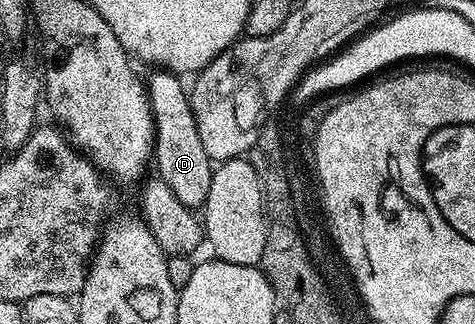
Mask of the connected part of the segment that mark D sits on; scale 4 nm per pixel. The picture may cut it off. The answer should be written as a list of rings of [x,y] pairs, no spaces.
[[[157,69],[147,79],[149,108],[153,110],[153,126],[155,128],[155,146],[152,158],[157,163],[156,178],[162,179],[167,189],[185,207],[201,209],[205,206],[205,198],[211,189],[211,177],[215,166],[211,153],[203,149],[199,141],[198,129],[195,125],[193,110],[189,104],[187,87],[180,83],[178,76],[168,69]]]

